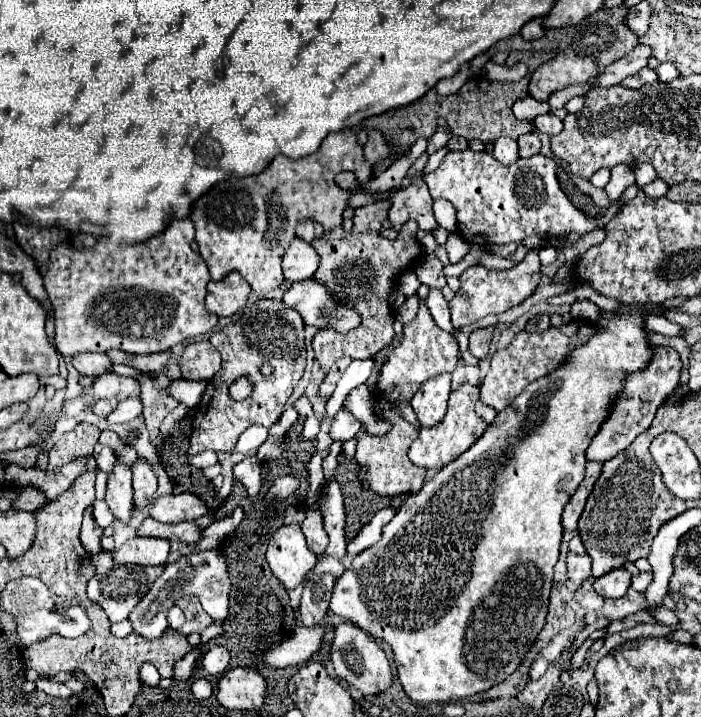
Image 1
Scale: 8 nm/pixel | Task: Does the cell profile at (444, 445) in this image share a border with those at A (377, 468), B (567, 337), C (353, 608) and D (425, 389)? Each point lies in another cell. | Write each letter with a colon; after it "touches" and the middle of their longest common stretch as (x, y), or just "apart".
A: touches (409, 455)
B: touches (484, 402)
C: touches (471, 445)
D: touches (445, 413)

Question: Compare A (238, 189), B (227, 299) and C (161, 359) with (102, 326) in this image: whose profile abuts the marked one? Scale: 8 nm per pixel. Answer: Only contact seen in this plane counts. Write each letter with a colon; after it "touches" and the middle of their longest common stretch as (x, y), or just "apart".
A: touches (205, 264)
B: touches (204, 302)
C: touches (136, 354)

